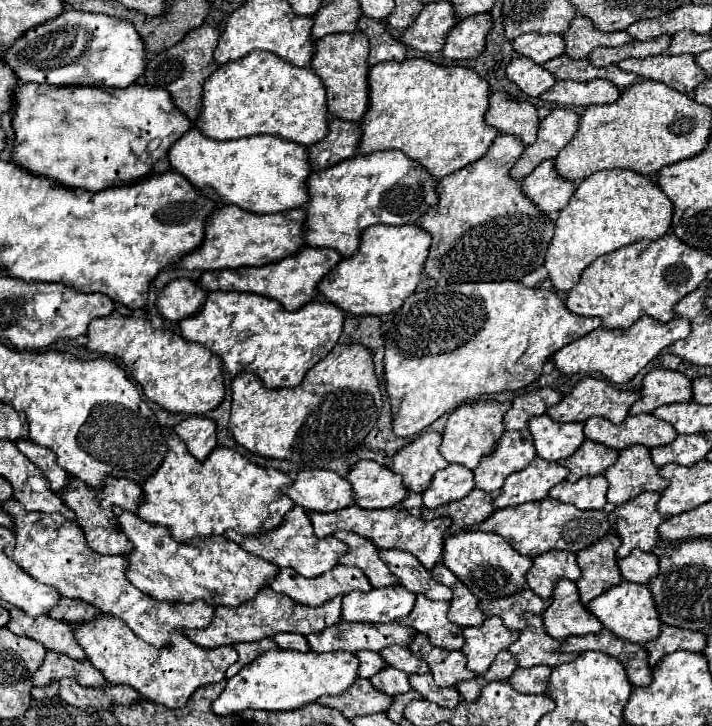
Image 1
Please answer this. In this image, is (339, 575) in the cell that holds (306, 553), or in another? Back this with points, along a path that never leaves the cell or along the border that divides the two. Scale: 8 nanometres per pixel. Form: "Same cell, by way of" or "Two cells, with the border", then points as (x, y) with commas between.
Two cells, with the border (279, 569), (288, 567), (306, 578), (316, 578), (316, 576), (321, 576), (338, 565)

